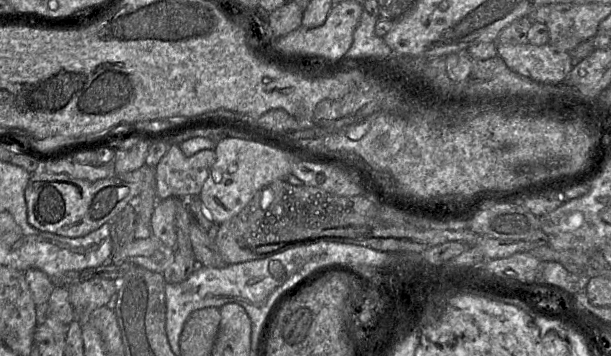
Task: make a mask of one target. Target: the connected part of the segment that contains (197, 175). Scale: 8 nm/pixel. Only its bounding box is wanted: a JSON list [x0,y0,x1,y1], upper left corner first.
[154,145,215,199]

